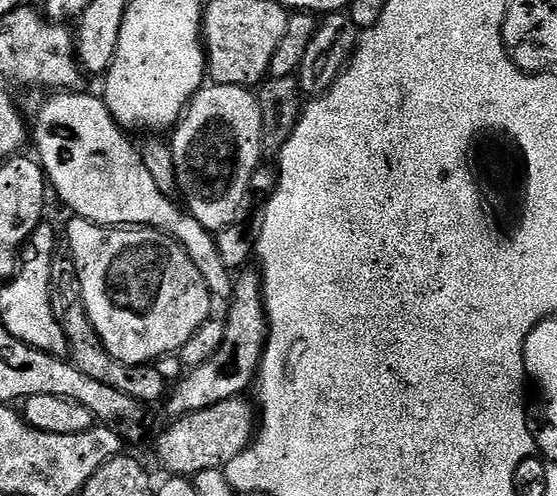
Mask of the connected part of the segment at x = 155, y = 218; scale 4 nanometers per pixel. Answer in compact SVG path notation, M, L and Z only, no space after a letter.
M61 90L50 95L53 97L42 102L34 124L33 121L31 124L33 143L35 142L39 152L37 156L52 191L54 188L62 202L71 210L70 213L101 227L151 227L165 231L187 249L188 256L203 276L210 295L217 300L221 298L224 302L230 301L235 280L218 252L214 235L195 218L188 218L183 210L182 213L174 206L168 195L161 193L146 168L142 153L126 137L128 135L109 112L104 99L100 95L84 96L83 93L81 90Z

